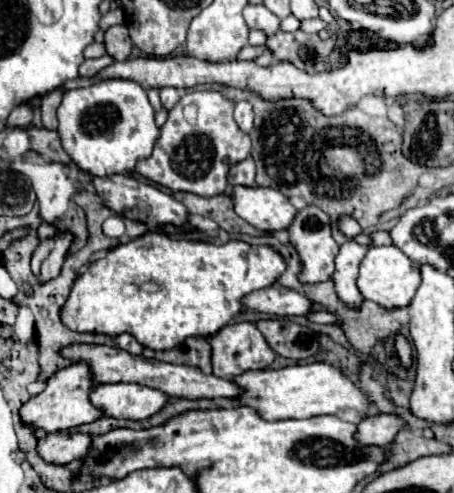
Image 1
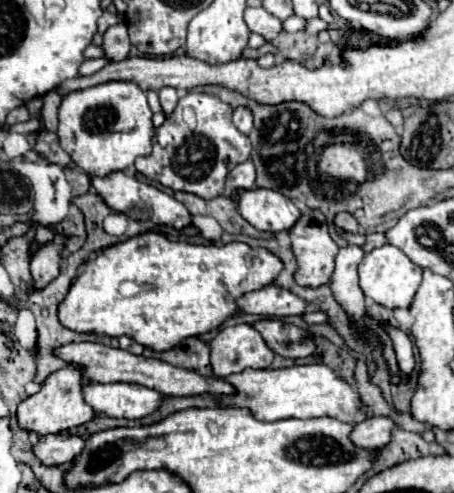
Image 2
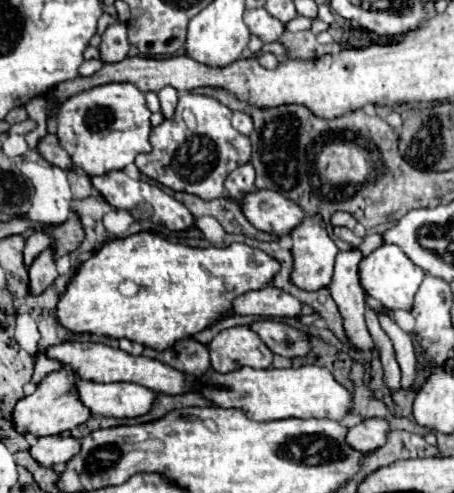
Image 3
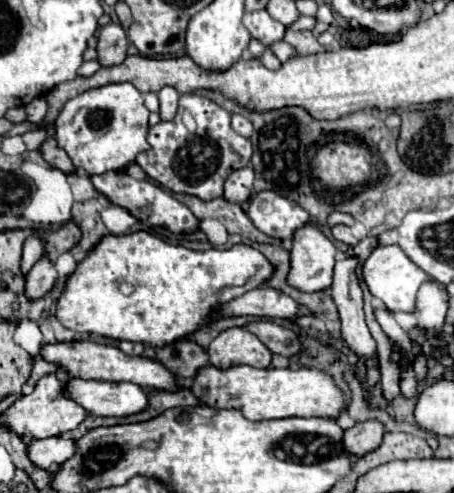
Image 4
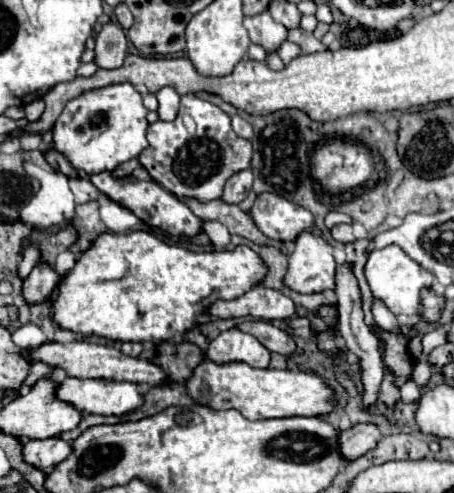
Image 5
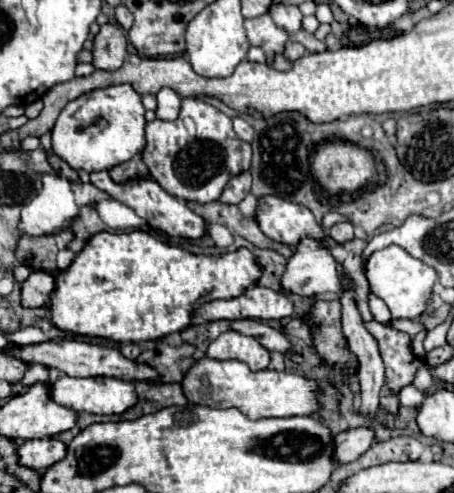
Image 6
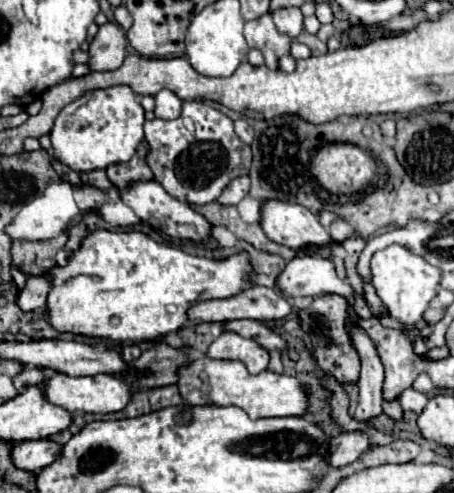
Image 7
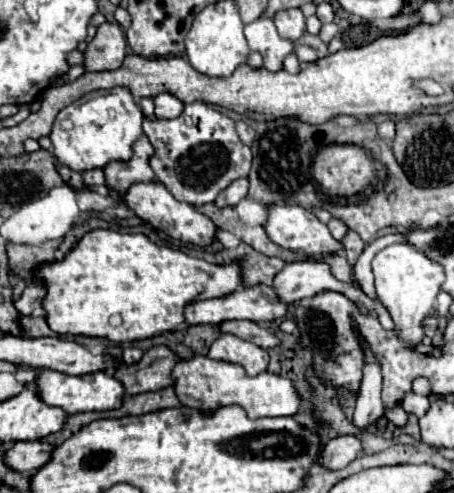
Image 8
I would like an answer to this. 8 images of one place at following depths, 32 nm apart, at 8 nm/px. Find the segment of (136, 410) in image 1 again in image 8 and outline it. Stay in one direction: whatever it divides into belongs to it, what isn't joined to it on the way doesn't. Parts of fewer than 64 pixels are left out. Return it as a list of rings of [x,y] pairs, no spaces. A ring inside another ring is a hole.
[[[40,370],[40,376],[36,380],[36,388],[40,398],[50,404],[58,406],[68,414],[76,412],[104,412],[104,410],[118,410],[124,404],[124,386],[120,380],[106,372],[96,372],[88,376],[68,376],[54,370]]]

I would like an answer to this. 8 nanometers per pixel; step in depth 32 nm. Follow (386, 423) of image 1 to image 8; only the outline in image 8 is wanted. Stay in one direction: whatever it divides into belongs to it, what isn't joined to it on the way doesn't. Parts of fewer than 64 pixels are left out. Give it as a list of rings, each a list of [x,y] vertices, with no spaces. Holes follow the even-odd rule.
[[[338,436],[326,444],[318,462],[330,470],[340,470],[348,466],[352,460],[356,460],[360,452],[362,452],[362,442],[358,436]]]

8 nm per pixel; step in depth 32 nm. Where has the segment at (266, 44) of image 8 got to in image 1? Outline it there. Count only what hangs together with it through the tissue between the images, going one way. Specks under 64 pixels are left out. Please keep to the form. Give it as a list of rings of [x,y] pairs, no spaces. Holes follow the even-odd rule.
[[[248,4],[244,8],[244,20],[250,28],[258,28],[258,30],[266,32],[268,36],[276,34],[278,26],[280,26],[280,20],[272,12],[268,12],[268,8],[264,8],[264,4]]]

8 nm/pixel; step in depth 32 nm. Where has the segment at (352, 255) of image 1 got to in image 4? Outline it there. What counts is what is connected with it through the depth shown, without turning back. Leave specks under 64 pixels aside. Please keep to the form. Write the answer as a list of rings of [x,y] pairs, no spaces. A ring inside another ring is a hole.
[[[344,256],[342,260],[336,262],[336,268],[334,268],[334,282],[332,282],[332,298],[338,306],[338,312],[340,312],[340,320],[342,320],[342,336],[344,336],[344,342],[350,350],[354,350],[356,354],[360,356],[366,356],[366,368],[368,368],[368,388],[372,384],[376,384],[380,380],[380,372],[376,368],[376,362],[378,362],[378,356],[376,356],[376,342],[374,338],[370,336],[368,332],[368,326],[364,322],[364,302],[362,302],[362,288],[360,288],[360,282],[358,282],[358,276],[356,276],[356,266],[358,266],[358,256]]]

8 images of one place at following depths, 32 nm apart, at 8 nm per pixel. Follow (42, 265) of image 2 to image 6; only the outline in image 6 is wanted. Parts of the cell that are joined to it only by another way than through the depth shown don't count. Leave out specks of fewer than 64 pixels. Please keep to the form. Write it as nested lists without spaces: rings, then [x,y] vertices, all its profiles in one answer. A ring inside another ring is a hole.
[[[32,270],[28,280],[22,284],[22,306],[36,308],[44,306],[50,300],[52,290],[56,288],[56,274],[46,270]]]

